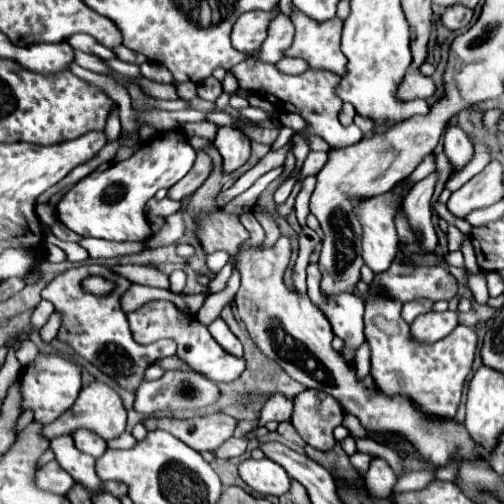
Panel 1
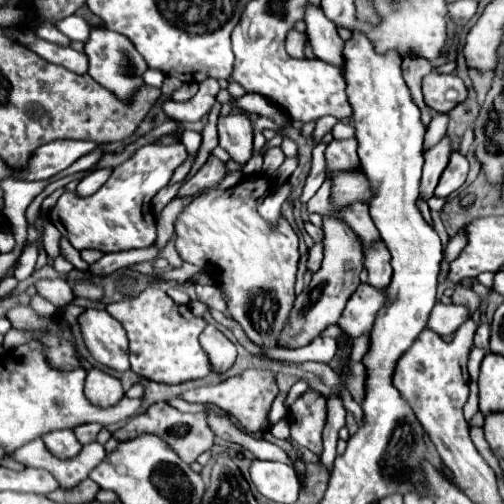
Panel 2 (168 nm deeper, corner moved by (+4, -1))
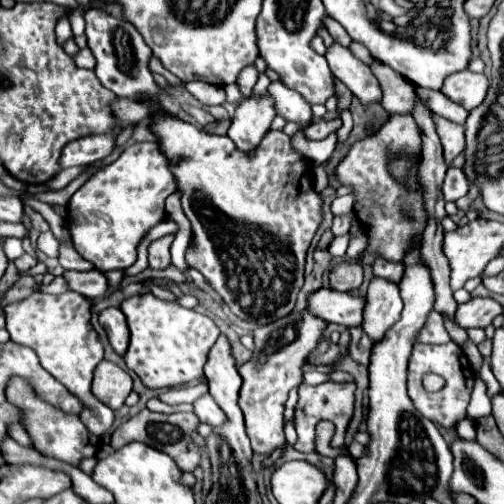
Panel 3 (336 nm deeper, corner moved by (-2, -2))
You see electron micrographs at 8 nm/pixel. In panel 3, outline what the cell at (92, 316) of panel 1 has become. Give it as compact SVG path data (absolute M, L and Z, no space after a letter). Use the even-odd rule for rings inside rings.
M106 309L100 313L98 317L100 325L104 327L106 335L108 335L108 341L112 345L112 349L124 357L126 349L128 349L128 343L130 343L130 331L128 331L128 325L126 325L126 317L120 309Z

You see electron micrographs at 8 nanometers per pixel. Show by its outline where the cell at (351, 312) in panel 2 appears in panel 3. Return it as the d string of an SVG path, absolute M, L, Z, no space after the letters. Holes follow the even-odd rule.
M326 287L318 289L308 299L308 309L314 315L330 323L344 325L348 329L362 325L364 307L366 307L366 297L352 295L352 293L338 293Z

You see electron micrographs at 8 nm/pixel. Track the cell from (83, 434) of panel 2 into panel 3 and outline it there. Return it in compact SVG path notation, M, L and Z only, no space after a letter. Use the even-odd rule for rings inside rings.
M38 291L20 303L6 305L4 313L10 339L36 351L40 365L84 401L86 409L80 413L80 419L88 431L92 431L92 435L104 435L112 427L114 415L112 409L100 403L90 391L92 371L104 359L102 343L90 325L90 301L74 291L62 295L48 295Z

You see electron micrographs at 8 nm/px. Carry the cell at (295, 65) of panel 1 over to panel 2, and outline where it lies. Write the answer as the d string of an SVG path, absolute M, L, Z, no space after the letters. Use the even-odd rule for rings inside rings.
M292 30L286 38L286 50L292 58L304 58L304 48L308 46L308 36L298 32L298 30Z

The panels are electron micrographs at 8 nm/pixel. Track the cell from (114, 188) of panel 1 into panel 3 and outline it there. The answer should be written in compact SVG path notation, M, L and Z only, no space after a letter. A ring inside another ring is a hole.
M134 143L124 153L92 175L66 205L66 223L72 233L74 249L100 271L128 269L138 257L138 245L148 231L166 219L164 199L176 191L170 161L158 143Z

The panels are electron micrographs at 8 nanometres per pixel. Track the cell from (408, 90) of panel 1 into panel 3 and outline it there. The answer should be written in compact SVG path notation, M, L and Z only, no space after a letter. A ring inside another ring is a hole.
M460 71L452 73L448 79L444 79L444 87L440 89L442 95L452 99L454 103L460 103L466 111L472 111L478 107L488 91L488 79L482 73L472 71Z

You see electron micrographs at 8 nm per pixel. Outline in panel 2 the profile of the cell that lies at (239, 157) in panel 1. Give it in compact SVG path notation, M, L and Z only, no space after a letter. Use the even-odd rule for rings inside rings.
M246 112L228 114L218 120L220 146L230 152L236 162L248 162L252 156L252 122Z

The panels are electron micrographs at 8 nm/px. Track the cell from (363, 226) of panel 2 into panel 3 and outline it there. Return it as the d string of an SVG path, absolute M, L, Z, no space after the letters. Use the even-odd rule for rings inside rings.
M392 115L374 135L368 135L356 143L352 143L346 157L336 165L334 175L340 181L340 185L352 187L354 195L354 213L360 221L360 225L366 229L368 245L364 253L358 257L362 261L364 257L376 253L378 257L386 261L398 263L408 247L422 239L422 231L426 227L426 215L422 205L422 193L418 177L414 177L408 185L408 189L400 187L386 169L386 153L388 151L402 151L420 155L420 129L414 123L412 115Z

